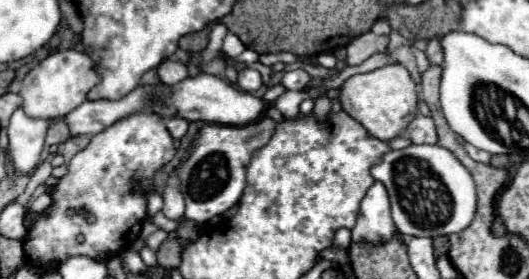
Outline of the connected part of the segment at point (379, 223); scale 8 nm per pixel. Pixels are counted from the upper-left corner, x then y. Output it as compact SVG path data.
M373 183L367 195L361 199L361 211L353 227L353 243L373 243L381 245L395 237L397 227L391 217L389 197L381 183Z

